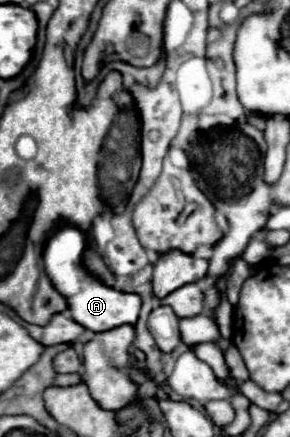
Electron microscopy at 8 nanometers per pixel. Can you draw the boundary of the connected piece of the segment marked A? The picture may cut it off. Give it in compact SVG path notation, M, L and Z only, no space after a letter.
M63 225L49 237L43 251L43 261L53 287L67 299L67 309L71 311L73 319L91 331L107 331L107 327L119 327L119 323L135 325L141 309L139 295L109 287L99 277L95 277L83 263L87 245L89 233L75 225Z

